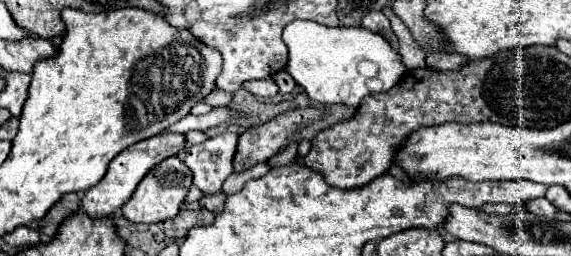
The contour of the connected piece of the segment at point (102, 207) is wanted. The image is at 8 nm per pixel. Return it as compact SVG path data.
M161 133L157 137L149 137L145 141L139 141L137 145L133 145L133 149L125 149L125 153L121 153L121 157L111 161L105 177L97 183L97 187L91 187L91 189L85 191L85 195L81 199L83 211L91 219L105 219L105 217L115 215L123 207L123 203L133 195L135 187L147 175L147 171L151 171L163 159L177 155L183 147L185 147L185 135L181 135L181 133Z

